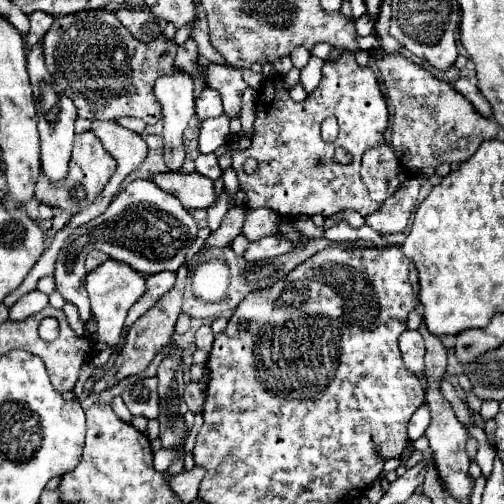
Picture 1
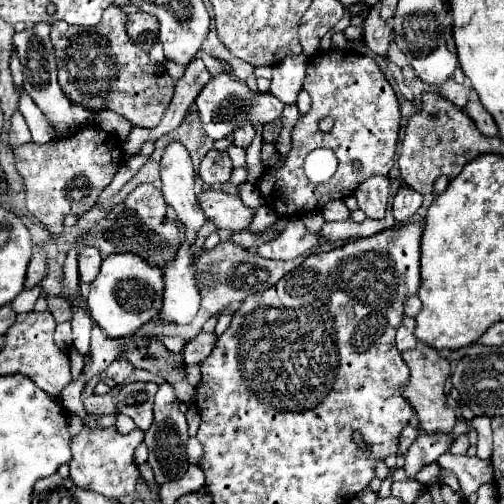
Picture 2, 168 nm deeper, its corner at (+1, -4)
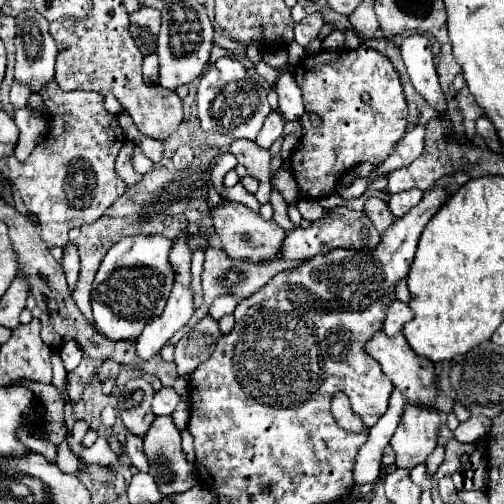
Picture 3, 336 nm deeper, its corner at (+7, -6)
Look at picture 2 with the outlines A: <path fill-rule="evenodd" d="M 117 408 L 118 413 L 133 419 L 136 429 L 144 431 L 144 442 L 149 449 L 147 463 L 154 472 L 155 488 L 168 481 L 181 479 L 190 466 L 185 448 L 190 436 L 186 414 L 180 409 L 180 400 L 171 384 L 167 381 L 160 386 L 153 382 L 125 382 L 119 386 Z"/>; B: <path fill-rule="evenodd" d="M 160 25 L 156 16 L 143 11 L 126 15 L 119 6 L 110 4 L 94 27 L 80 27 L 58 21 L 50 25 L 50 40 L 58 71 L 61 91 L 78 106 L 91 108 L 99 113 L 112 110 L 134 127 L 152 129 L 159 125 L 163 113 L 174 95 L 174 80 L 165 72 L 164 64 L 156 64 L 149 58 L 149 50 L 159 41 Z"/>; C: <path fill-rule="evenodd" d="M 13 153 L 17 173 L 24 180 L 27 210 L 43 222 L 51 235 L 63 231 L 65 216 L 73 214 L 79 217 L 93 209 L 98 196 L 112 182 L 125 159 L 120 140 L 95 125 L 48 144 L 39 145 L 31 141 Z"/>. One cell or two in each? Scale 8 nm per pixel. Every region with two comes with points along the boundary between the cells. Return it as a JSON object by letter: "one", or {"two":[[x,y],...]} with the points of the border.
{"A":{"two":[[158,386],[153,398],[153,419],[145,431]]},"B":{"two":[[127,15],[125,22],[126,34],[134,43],[147,52]]},"C":"one"}

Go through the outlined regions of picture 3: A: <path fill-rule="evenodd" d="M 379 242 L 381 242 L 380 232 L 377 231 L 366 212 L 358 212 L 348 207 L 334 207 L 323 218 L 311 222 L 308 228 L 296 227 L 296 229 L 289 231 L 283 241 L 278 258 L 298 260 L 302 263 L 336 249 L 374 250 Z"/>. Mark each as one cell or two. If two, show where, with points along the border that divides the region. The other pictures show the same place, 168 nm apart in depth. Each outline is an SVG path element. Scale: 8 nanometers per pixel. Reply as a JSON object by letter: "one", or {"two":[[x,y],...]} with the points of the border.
{"A":"one"}

